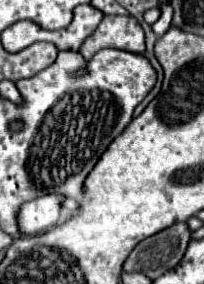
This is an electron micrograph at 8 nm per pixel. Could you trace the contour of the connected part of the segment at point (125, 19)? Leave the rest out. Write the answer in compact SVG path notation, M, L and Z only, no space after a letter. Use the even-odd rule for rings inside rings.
M104 16L96 32L84 40L80 54L90 60L102 48L144 54L144 30L132 16Z

